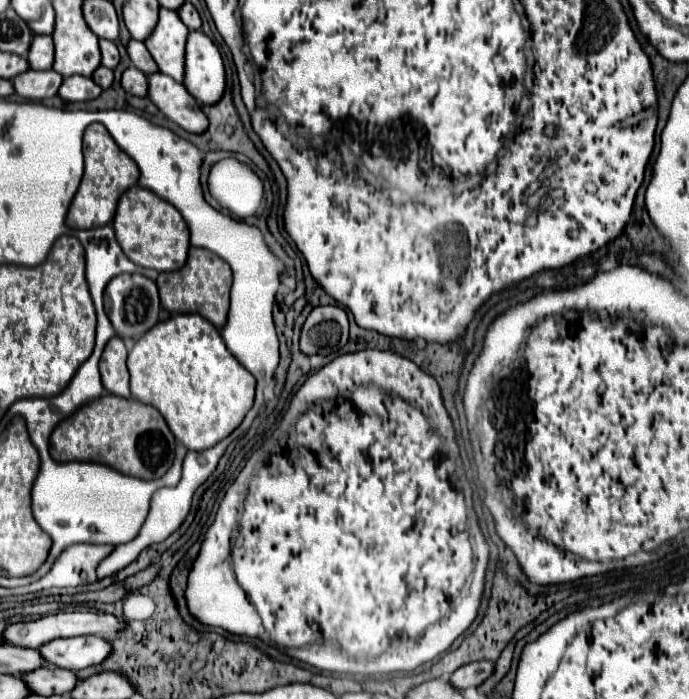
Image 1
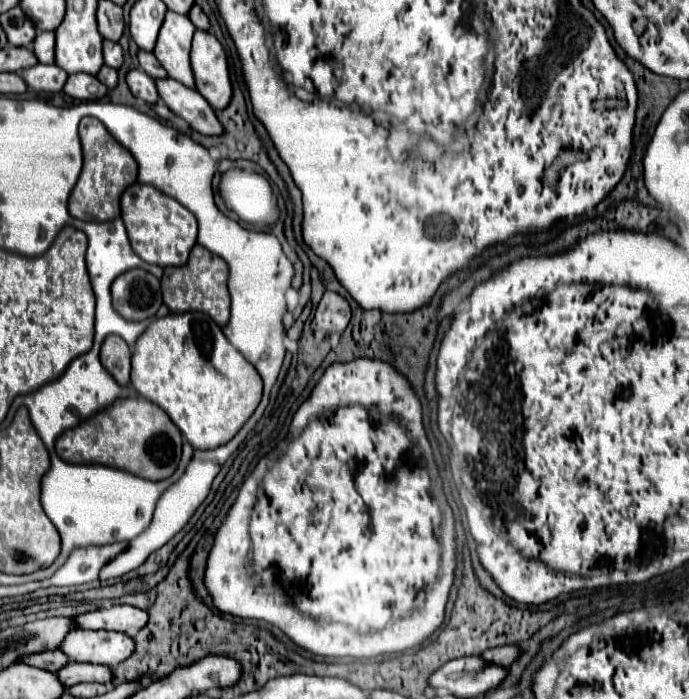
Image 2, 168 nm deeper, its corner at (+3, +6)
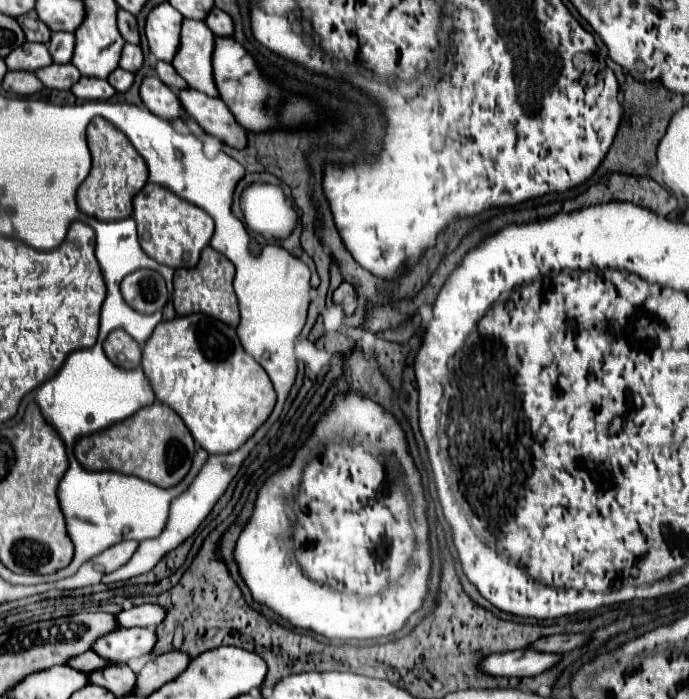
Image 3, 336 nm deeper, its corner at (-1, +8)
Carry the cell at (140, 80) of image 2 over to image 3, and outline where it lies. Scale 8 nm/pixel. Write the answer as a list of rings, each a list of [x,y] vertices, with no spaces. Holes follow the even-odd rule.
[[[147,76],[141,84],[143,104],[163,120],[181,120],[185,118],[185,108],[181,108],[181,100],[177,100],[175,92],[165,86],[157,76]]]

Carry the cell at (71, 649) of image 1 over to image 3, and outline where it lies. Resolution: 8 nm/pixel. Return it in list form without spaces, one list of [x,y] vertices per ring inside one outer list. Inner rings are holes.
[[[121,628],[99,638],[93,650],[117,664],[125,664],[131,658],[139,658],[143,654],[151,654],[155,646],[155,630],[153,628]]]

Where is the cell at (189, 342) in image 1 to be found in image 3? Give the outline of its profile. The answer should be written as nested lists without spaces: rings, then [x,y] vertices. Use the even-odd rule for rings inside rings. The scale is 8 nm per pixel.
[[[205,314],[161,322],[143,348],[143,370],[157,400],[183,418],[195,442],[209,454],[239,450],[277,402],[267,372],[245,352],[235,328]]]

